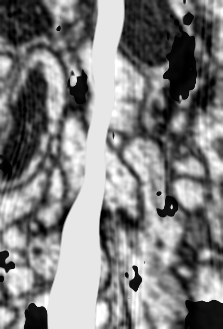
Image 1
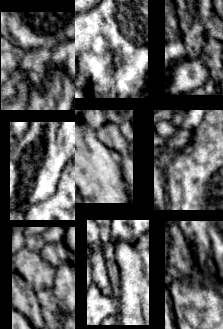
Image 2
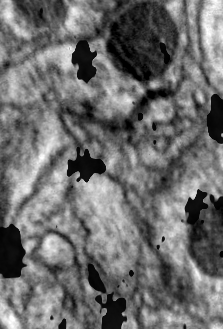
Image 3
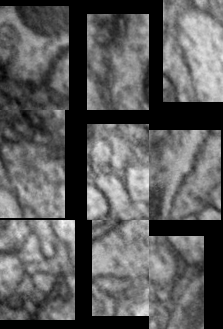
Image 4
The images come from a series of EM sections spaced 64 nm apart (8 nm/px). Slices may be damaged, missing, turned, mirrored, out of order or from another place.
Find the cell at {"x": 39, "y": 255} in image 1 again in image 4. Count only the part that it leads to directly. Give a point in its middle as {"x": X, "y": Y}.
{"x": 145, "y": 183}

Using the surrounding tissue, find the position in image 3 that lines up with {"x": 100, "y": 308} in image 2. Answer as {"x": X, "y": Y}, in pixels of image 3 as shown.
{"x": 74, "y": 321}

